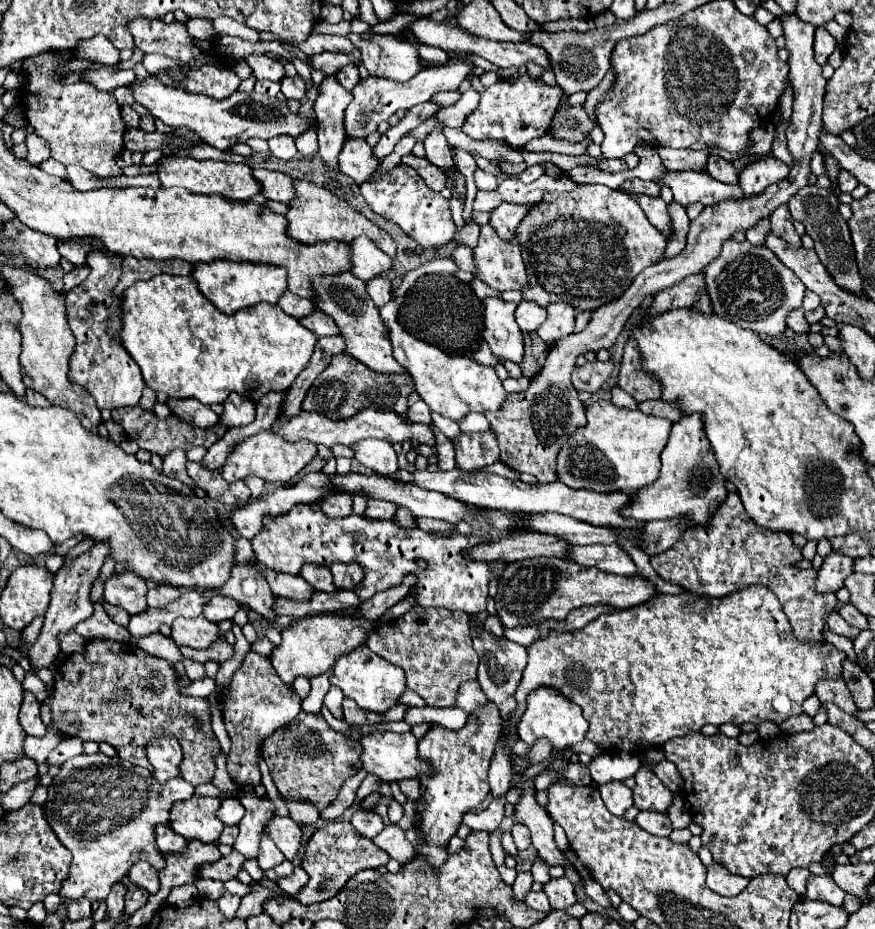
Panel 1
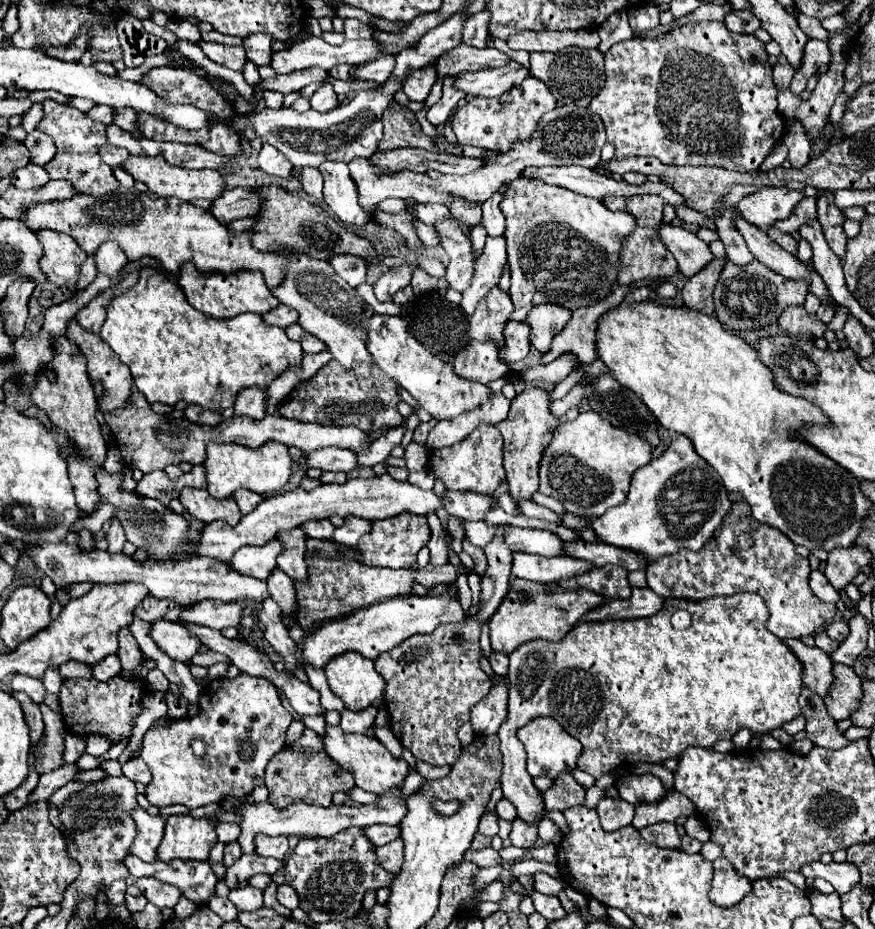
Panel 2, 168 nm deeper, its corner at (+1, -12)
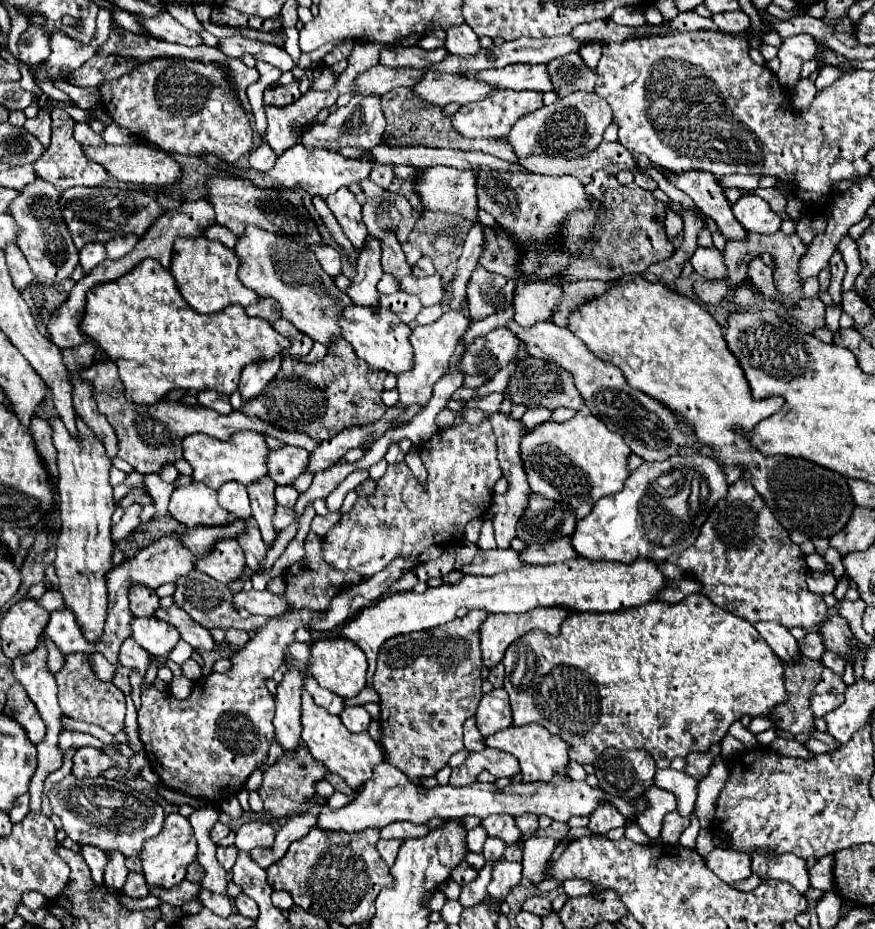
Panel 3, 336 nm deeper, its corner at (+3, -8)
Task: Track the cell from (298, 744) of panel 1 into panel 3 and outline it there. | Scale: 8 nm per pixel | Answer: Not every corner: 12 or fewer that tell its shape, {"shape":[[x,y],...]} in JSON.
{"shape":[[304,743],[264,771],[258,795],[270,817],[290,817],[326,775]]}

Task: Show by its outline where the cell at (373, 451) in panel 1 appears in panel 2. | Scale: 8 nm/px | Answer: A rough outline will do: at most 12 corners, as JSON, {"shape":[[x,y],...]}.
{"shape":[[324,447],[308,455],[310,467],[352,473],[358,469],[350,449]]}

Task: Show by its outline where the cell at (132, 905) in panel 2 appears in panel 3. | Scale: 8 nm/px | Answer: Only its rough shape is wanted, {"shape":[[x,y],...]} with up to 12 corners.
{"shape":[[128,873],[122,891],[136,899],[148,895],[144,875]]}

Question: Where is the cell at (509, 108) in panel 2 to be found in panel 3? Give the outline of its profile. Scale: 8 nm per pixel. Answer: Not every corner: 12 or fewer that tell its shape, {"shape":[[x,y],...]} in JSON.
{"shape":[[496,89],[462,105],[454,127],[466,137],[506,139],[542,107],[540,91]]}

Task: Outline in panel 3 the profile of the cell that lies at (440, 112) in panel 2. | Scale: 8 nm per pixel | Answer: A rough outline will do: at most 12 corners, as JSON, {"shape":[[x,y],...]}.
{"shape":[[466,23],[446,29],[444,47],[454,55],[474,55],[478,35]]}

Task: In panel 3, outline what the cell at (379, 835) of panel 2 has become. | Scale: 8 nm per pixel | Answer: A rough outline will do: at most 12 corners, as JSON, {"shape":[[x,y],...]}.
{"shape":[[390,823],[382,839],[426,837],[426,825]]}

